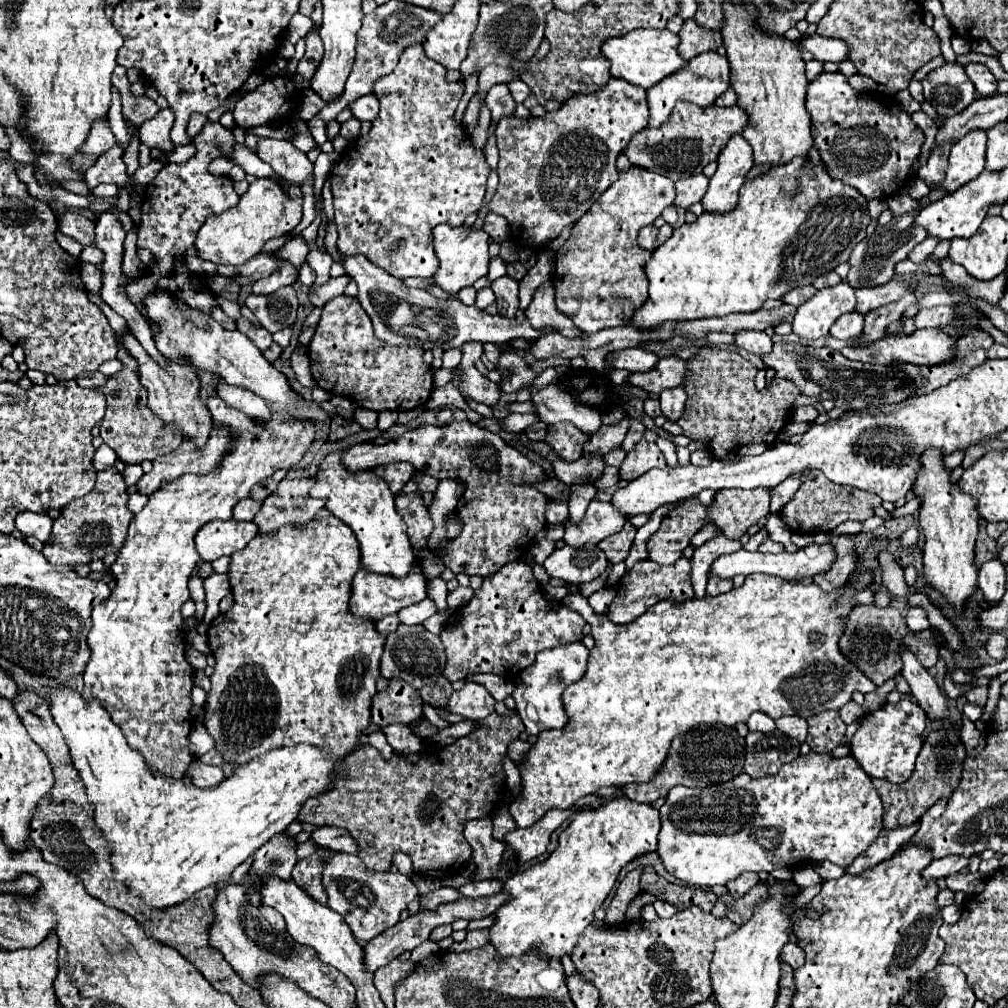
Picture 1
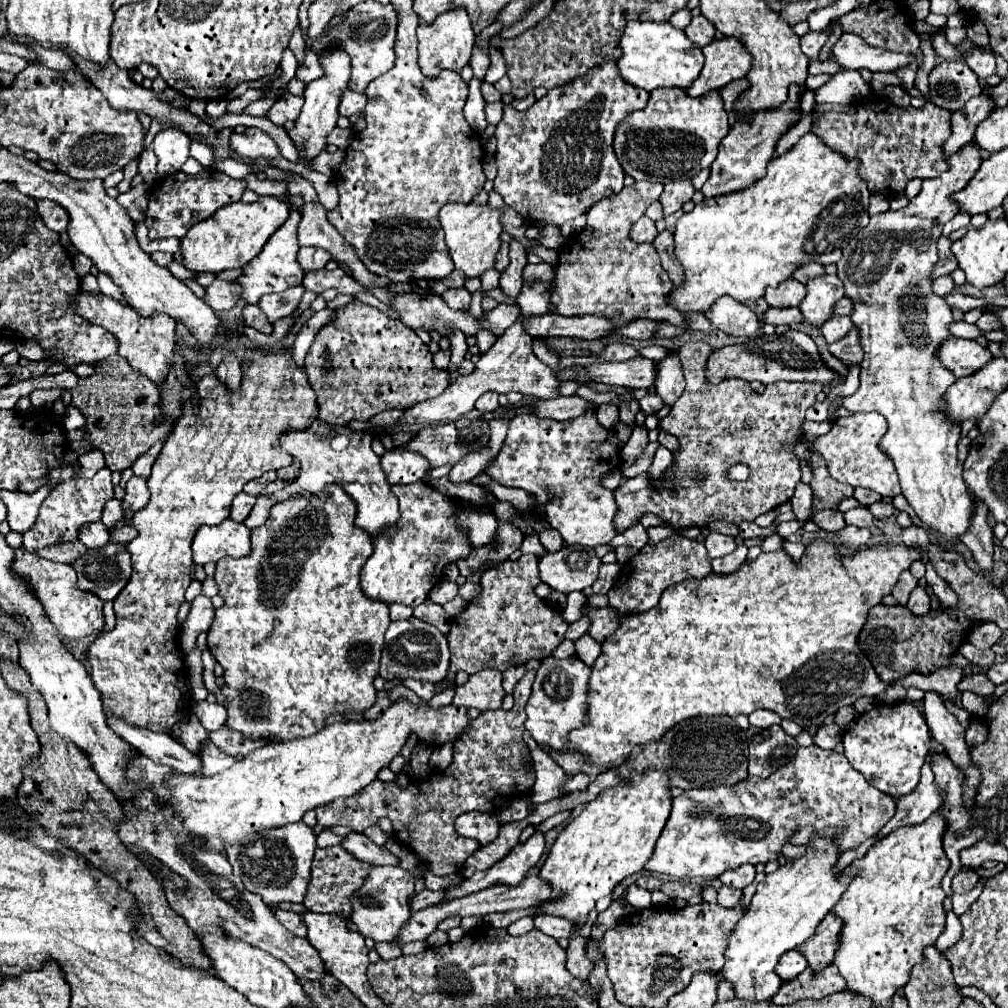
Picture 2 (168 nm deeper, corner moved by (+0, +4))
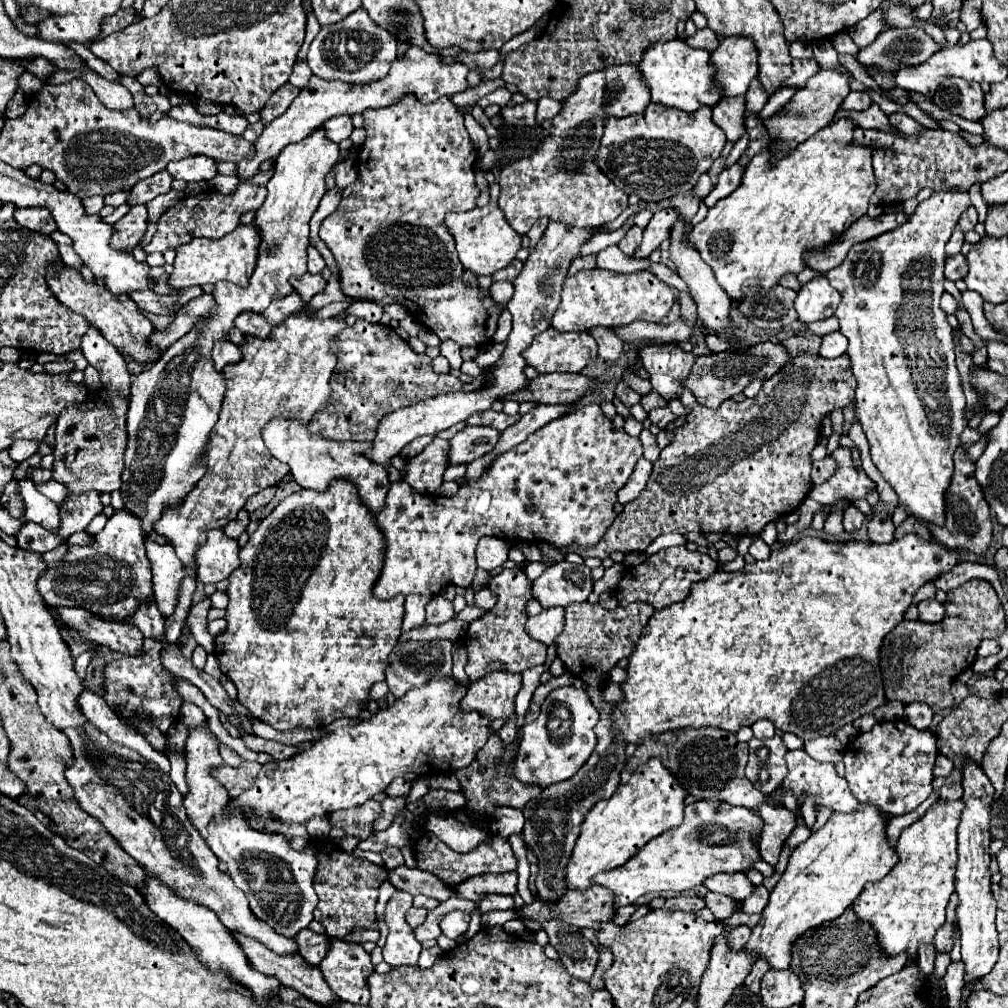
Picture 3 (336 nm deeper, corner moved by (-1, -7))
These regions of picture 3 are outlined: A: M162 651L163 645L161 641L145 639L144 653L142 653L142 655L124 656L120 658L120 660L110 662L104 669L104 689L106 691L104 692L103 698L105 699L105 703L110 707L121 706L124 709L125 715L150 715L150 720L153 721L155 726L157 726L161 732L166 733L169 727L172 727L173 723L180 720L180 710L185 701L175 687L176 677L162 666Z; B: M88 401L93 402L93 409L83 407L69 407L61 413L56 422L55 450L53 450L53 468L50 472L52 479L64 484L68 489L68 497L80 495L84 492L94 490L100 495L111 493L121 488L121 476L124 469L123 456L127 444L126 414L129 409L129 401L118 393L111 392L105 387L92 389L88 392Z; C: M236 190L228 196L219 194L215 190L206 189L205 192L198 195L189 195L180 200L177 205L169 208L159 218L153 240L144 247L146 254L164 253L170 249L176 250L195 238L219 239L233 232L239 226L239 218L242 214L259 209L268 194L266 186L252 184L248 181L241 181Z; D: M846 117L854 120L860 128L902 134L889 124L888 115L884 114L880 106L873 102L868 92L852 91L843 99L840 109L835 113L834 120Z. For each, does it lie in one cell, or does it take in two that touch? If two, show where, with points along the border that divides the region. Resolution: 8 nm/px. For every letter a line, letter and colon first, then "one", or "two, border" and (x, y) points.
A: one
B: one
C: one
D: two, border (874, 103), (861, 111), (839, 109)

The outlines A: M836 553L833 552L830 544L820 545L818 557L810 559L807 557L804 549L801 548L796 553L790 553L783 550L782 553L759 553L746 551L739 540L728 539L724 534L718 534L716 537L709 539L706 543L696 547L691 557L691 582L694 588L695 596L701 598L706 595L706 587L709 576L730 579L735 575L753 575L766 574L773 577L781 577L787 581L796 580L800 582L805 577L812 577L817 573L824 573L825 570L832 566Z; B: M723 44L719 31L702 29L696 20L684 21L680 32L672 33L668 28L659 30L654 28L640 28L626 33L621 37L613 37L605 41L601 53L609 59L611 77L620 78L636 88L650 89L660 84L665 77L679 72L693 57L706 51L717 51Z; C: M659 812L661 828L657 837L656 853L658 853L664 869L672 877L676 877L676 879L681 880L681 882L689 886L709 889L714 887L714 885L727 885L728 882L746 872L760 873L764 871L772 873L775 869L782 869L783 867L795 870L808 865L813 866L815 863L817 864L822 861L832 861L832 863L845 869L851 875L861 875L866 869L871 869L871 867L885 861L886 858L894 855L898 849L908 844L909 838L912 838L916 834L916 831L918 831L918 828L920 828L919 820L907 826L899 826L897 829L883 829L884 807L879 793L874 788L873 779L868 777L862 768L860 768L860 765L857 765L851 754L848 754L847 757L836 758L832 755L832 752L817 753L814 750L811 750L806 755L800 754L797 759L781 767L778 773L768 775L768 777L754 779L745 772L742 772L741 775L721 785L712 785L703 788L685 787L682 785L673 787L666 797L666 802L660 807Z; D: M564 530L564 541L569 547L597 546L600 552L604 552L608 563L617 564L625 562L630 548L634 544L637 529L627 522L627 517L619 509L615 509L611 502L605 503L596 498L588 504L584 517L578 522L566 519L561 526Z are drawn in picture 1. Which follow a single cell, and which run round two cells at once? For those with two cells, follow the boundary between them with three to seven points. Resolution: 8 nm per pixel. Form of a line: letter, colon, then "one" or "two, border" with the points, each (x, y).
A: two, border (742, 548), (740, 547), (733, 552), (722, 554), (711, 565), (708, 572), (709, 575)
B: two, border (678, 34), (677, 50), (687, 61)
C: two, border (882, 827), (868, 846), (845, 870)
D: two, border (627, 522), (617, 532), (603, 538), (596, 545)

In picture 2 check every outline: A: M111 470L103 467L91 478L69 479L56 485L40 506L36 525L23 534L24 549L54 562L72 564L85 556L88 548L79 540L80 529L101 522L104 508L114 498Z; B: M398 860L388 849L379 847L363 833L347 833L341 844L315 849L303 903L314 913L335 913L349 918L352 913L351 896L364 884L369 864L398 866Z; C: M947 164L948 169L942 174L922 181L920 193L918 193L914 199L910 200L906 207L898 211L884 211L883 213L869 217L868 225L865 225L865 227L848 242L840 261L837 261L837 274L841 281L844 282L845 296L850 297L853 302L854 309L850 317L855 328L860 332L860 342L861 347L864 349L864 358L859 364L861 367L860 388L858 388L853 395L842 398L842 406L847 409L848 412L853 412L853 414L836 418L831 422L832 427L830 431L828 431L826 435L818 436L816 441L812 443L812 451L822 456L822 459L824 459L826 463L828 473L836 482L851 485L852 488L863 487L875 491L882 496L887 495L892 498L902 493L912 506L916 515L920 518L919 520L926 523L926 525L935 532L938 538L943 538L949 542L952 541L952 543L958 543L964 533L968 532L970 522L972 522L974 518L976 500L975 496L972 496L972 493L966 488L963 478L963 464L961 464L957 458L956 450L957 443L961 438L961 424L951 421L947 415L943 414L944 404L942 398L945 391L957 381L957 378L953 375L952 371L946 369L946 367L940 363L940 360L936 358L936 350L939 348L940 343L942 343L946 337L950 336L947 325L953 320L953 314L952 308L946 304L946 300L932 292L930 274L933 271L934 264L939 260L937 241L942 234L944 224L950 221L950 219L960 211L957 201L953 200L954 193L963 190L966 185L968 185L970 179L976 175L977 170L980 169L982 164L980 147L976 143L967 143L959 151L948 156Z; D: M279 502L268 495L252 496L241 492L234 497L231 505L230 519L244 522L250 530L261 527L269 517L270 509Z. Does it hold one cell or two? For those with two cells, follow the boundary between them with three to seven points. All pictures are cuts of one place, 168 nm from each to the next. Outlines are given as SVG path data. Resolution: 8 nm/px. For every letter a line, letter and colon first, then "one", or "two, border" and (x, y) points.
A: two, border (78, 540), (52, 544), (36, 551)
B: two, border (340, 844), (358, 859), (368, 864)
C: two, border (853, 412), (877, 411), (883, 416), (887, 428), (879, 447), (895, 467), (901, 492)
D: two, border (256, 496), (251, 511), (242, 521)

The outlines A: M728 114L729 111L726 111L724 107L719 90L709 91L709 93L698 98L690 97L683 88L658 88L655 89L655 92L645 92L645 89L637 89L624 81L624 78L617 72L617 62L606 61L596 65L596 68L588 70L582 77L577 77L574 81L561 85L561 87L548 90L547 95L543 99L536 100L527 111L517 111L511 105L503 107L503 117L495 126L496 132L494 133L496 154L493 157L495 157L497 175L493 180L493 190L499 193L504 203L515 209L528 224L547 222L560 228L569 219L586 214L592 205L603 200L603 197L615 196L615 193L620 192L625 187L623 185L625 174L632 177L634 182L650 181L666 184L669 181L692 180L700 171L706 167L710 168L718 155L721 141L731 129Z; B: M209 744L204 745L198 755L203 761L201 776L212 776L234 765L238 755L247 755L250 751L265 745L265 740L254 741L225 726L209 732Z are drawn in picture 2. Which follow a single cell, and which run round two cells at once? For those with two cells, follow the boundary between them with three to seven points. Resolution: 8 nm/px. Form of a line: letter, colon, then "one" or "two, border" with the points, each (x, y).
A: two, border (649, 92), (644, 106), (633, 110), (615, 128), (612, 137), (612, 147), (624, 174)
B: two, border (210, 741), (222, 750), (234, 757)

